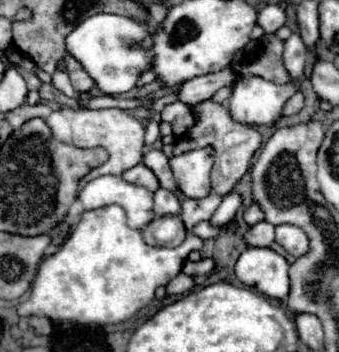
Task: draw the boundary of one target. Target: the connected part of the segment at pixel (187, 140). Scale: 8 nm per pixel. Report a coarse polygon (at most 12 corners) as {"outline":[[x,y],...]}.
{"outline":[[212,99],[194,105],[194,125],[174,155],[214,147],[212,189],[226,195],[262,143]]}

